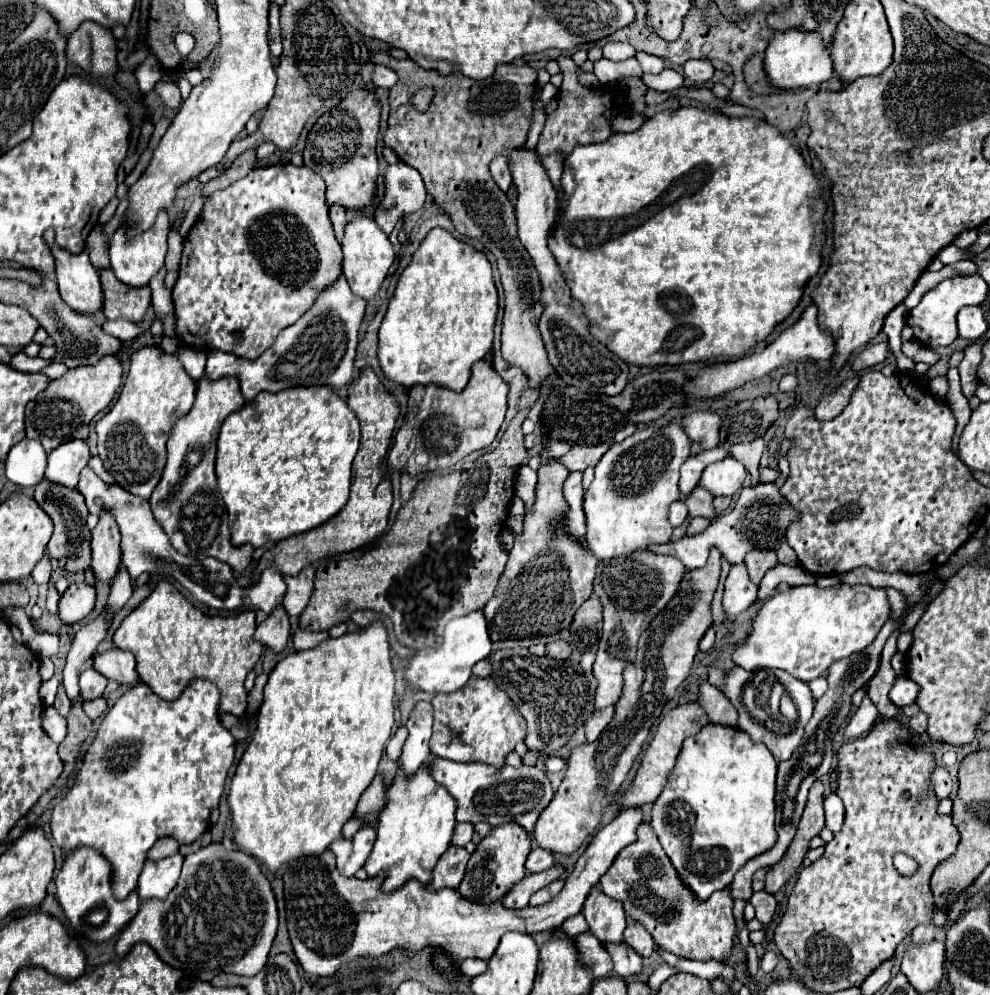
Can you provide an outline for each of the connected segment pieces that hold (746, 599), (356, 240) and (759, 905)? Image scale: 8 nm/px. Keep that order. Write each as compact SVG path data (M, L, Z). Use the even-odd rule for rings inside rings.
M745 563L731 565L731 571L725 581L725 593L723 593L725 615L737 617L757 599L757 591L759 591L759 585L751 581Z
M355 215L345 227L341 245L343 245L343 275L347 277L351 291L363 299L375 297L383 279L387 277L387 271L389 271L393 259L395 259L389 237L377 227L373 217Z
M765 891L753 893L751 905L755 907L757 919L759 919L761 923L771 923L773 913L775 913L775 907L777 907L777 901L775 901L775 897L773 897L771 893L765 893Z

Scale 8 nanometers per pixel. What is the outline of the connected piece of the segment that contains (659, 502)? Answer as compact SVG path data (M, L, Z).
M669 423L665 427L643 427L621 443L613 443L595 465L595 479L585 493L587 515L587 543L595 557L609 559L617 555L629 555L631 551L645 549L649 543L667 543L671 539L673 525L669 523L669 505L681 499L679 493L679 467L691 455L691 439L683 427Z

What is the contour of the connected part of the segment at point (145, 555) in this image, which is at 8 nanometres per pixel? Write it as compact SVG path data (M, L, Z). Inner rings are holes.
M85 467L79 479L79 491L83 493L87 507L91 513L101 513L101 507L111 511L117 519L117 525L121 529L121 559L127 565L131 577L139 577L141 573L149 571L149 573L159 573L165 571L169 573L169 577L177 579L189 593L193 593L197 597L197 601L213 607L213 609L237 609L237 607L253 607L253 609L261 609L263 613L271 613L281 601L283 601L283 591L285 591L285 583L283 577L279 575L279 571L275 569L265 569L257 581L257 585L253 587L241 587L233 575L233 569L213 557L207 559L193 559L187 555L181 555L173 549L173 545L169 543L169 537L165 535L165 531L161 529L161 525L155 521L151 507L145 499L135 497L127 491L123 491L123 487L119 485L105 485L91 467Z

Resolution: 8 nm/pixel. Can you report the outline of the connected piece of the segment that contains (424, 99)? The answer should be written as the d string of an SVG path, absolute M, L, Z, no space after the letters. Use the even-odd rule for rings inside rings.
M424 87L419 89L413 97L411 97L411 105L415 105L417 111L425 111L433 99L434 90L431 87Z

